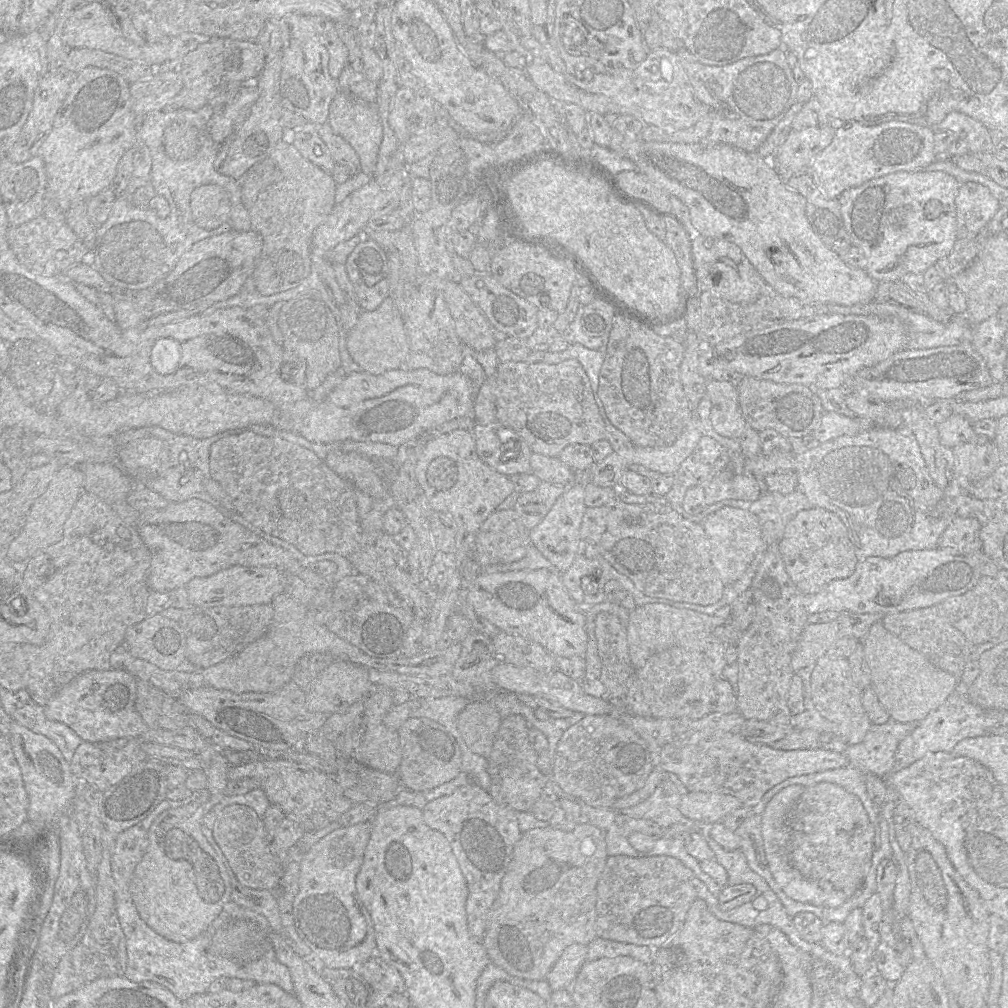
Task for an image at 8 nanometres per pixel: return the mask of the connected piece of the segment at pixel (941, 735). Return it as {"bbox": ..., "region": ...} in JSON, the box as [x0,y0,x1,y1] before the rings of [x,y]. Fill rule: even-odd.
{"bbox":[893,689,1005,772],"region":[[[956,689],[940,707],[919,721],[918,726],[899,743],[893,772],[910,766],[927,754],[951,752],[963,739],[989,733],[1005,734],[1005,730],[1001,727],[1002,715],[996,710],[977,706],[966,697],[963,689]]]}

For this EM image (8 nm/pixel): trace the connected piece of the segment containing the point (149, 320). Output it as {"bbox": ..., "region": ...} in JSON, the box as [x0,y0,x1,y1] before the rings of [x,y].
{"bbox":[112,230,262,330],"region":[[[231,230],[201,240],[193,244],[181,256],[170,274],[156,282],[153,286],[138,291],[124,290],[124,292],[115,292],[112,295],[115,298],[115,322],[123,330],[131,328],[146,329],[201,314],[215,303],[224,301],[240,291],[245,280],[252,275],[261,251],[262,238],[253,230],[247,232]]]}

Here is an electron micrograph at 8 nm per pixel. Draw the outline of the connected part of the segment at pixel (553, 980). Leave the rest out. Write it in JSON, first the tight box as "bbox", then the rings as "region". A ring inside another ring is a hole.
{"bbox":[546,943,587,991],"region":[[[573,943],[566,947],[546,977],[552,991],[566,988],[586,962],[587,946]]]}

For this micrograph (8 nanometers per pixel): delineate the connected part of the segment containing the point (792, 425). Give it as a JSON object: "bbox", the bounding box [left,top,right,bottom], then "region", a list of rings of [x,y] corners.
{"bbox":[737,376,825,439],"region":[[[744,376],[737,386],[741,413],[753,429],[772,429],[782,436],[793,439],[813,434],[825,411],[820,399],[802,384],[783,384],[765,379]]]}

